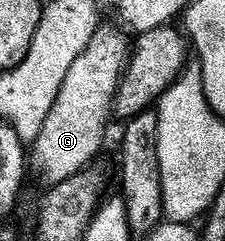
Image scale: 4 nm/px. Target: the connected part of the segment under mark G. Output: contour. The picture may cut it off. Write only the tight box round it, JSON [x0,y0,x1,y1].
[31,24,130,183]

